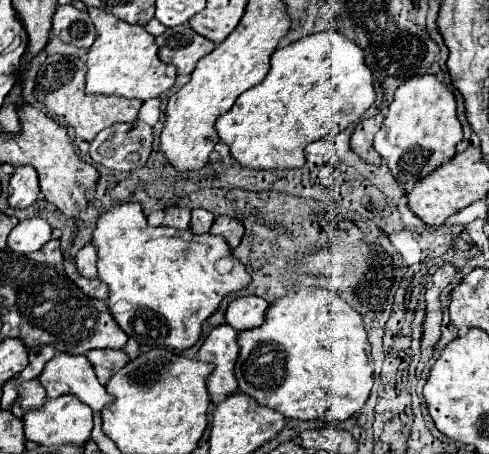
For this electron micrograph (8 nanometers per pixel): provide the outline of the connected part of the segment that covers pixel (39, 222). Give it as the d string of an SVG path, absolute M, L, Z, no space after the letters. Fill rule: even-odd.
M43 218L23 220L13 228L7 244L13 252L31 254L31 252L37 252L39 248L43 248L43 244L47 244L51 240L51 230L53 228Z

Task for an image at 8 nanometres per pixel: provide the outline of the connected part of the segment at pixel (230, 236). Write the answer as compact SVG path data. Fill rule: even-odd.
M219 216L211 226L211 234L223 236L231 248L237 248L243 238L243 224L229 216Z

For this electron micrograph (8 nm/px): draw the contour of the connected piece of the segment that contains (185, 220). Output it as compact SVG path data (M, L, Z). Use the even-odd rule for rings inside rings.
M169 206L169 208L165 208L163 226L171 226L171 228L189 228L189 218L191 218L191 210L189 210L189 208Z

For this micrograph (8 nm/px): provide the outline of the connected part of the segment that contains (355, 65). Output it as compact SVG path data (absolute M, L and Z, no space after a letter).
M337 30L311 34L303 40L277 48L271 56L271 70L261 84L245 90L233 108L217 120L221 142L231 146L231 156L253 170L283 170L301 168L305 164L305 146L321 139L336 136L349 124L359 122L361 114L375 102L373 72L365 64L365 52L353 40Z

